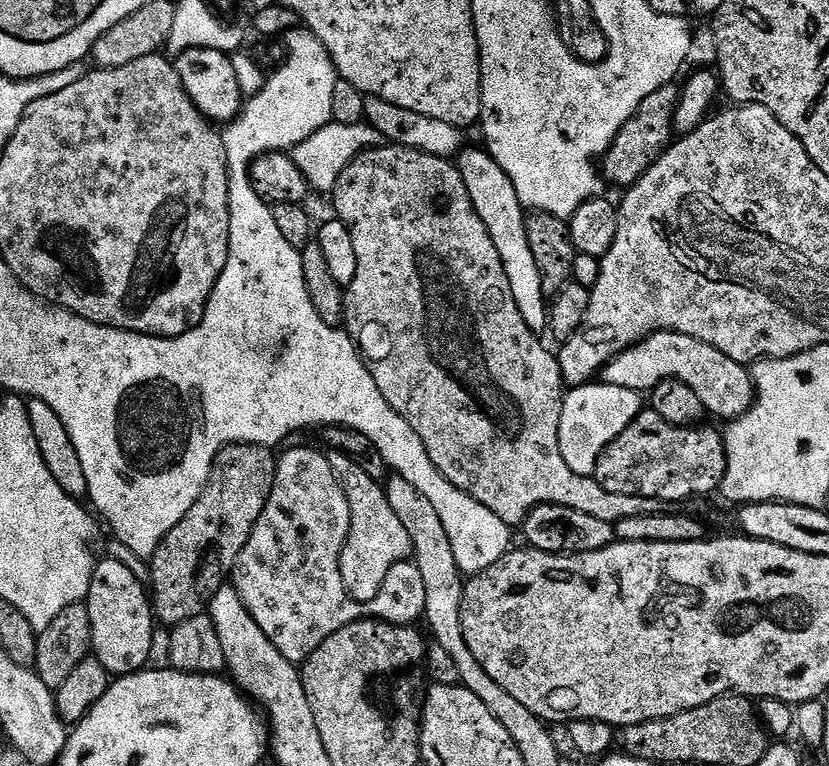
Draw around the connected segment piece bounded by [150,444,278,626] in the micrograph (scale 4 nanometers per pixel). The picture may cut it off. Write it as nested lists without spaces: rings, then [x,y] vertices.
[[[227,444],[216,455],[204,493],[198,502],[194,502],[186,518],[182,518],[182,522],[178,522],[178,526],[166,534],[150,558],[150,599],[155,619],[159,623],[161,620],[167,626],[175,626],[195,616],[205,615],[216,591],[225,587],[226,581],[231,577],[232,567],[238,562],[238,554],[242,554],[262,510],[266,510],[270,490],[274,490],[277,459],[277,453],[262,444]]]

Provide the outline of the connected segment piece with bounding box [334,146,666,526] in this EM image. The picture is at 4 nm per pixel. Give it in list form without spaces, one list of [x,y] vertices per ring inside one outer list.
[[[384,146],[372,148],[369,152],[361,151],[341,172],[337,180],[334,197],[336,197],[335,215],[343,224],[348,225],[350,238],[354,238],[354,254],[358,254],[358,274],[354,274],[354,282],[344,293],[344,318],[346,331],[353,340],[360,354],[372,372],[378,390],[382,390],[382,398],[390,402],[390,406],[422,438],[422,446],[426,446],[426,454],[430,454],[430,462],[438,466],[438,470],[458,490],[470,494],[486,510],[494,510],[502,522],[510,526],[523,525],[525,518],[540,504],[557,504],[570,510],[582,510],[582,514],[590,514],[593,518],[602,518],[602,522],[617,524],[622,518],[634,518],[642,514],[658,514],[665,511],[663,500],[638,498],[630,494],[610,494],[598,486],[598,482],[590,476],[579,476],[566,466],[566,458],[562,458],[562,450],[558,442],[558,430],[562,418],[562,406],[566,395],[564,375],[560,373],[560,362],[555,351],[551,352],[543,344],[541,337],[526,326],[522,314],[518,311],[518,302],[514,302],[514,294],[510,294],[510,281],[506,278],[506,270],[502,270],[502,258],[498,258],[498,249],[494,246],[494,238],[490,238],[490,230],[478,218],[474,210],[474,202],[470,202],[470,194],[466,190],[466,182],[462,178],[459,167],[451,159],[434,157],[429,153],[414,148]]]

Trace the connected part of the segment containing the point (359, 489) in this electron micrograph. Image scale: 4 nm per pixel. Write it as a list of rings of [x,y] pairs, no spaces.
[[[329,451],[327,458],[350,506],[350,530],[340,559],[342,582],[355,600],[372,600],[379,596],[386,574],[390,574],[396,564],[405,563],[412,556],[410,534],[406,534],[406,526],[398,522],[398,514],[390,510],[387,491],[372,480],[362,466],[341,452]]]

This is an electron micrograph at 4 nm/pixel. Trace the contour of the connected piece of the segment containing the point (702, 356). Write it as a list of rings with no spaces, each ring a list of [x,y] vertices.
[[[655,332],[653,336],[647,336],[645,340],[640,340],[634,346],[630,346],[604,367],[602,380],[605,384],[626,386],[626,390],[634,390],[641,394],[651,393],[652,389],[659,386],[663,380],[681,380],[686,382],[686,386],[690,386],[690,390],[694,390],[694,394],[698,394],[705,413],[709,417],[717,416],[718,419],[724,420],[723,422],[734,421],[742,414],[746,414],[752,408],[752,402],[756,398],[752,373],[745,365],[734,362],[734,358],[726,358],[722,350],[714,350],[714,346],[698,338],[690,338],[686,334],[677,332]]]

